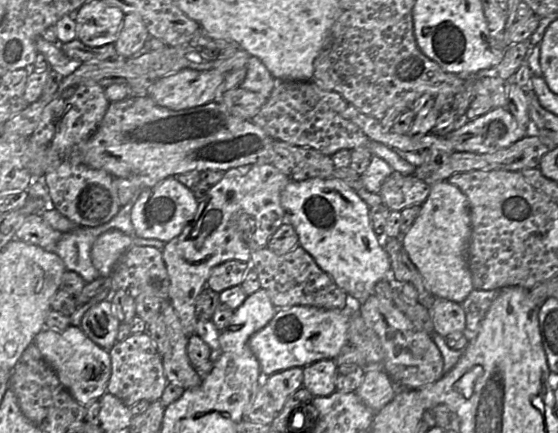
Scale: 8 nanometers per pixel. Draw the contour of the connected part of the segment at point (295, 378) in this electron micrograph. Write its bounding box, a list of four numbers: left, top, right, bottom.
[263,367,303,416]

